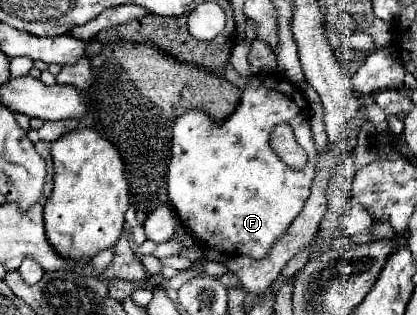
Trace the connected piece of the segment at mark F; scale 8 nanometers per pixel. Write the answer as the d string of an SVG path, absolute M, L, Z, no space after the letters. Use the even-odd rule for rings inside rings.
M262 73L248 77L248 85L242 91L240 105L236 105L236 113L228 117L228 121L212 121L208 113L200 113L200 109L190 109L188 113L176 119L172 131L172 151L168 163L168 197L172 207L176 209L182 227L190 231L190 235L208 249L218 249L230 257L248 255L254 259L264 259L272 243L278 241L292 221L304 209L306 199L310 197L310 187L316 175L316 149L310 131L308 117L308 101L282 73ZM280 123L292 127L298 145L308 155L308 165L302 171L290 169L270 147L272 129Z

